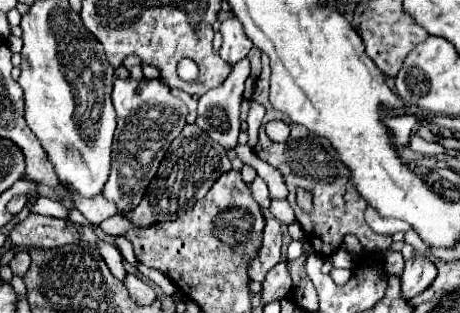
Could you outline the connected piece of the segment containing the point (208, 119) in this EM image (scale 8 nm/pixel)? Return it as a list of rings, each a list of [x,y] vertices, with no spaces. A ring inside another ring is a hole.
[[[249,58],[239,60],[237,64],[233,64],[233,70],[227,76],[227,80],[219,88],[213,88],[207,94],[203,94],[199,98],[199,104],[197,104],[197,120],[195,120],[195,124],[211,140],[219,142],[225,150],[229,150],[229,148],[233,148],[237,144],[237,136],[239,136],[239,114],[241,114],[241,102],[243,102],[243,86],[245,86],[245,80],[249,78],[249,70],[251,70]]]

